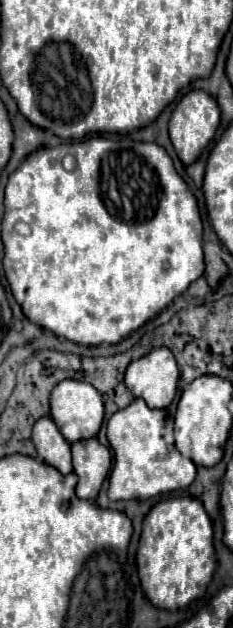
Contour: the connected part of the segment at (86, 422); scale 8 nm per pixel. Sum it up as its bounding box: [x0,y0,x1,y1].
[51,379,103,443]

